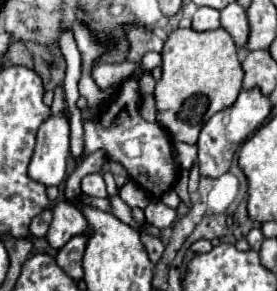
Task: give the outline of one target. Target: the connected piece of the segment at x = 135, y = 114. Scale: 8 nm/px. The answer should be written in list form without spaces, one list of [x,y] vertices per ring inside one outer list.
[[[128,78],[116,92],[116,98],[110,102],[106,112],[100,116],[100,120],[82,120],[84,128],[82,158],[92,154],[92,148],[106,150],[108,158],[120,162],[136,184],[140,184],[152,198],[160,198],[176,184],[178,166],[174,162],[174,146],[166,136],[166,132],[156,122],[146,122],[140,116],[138,100],[140,100],[138,82],[134,78]]]

